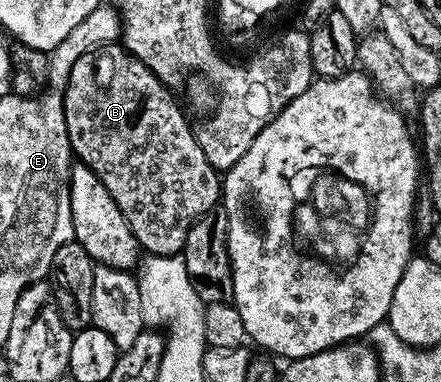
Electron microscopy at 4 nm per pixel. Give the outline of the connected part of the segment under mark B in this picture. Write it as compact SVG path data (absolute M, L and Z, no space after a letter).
M112 42L102 44L99 48L94 48L91 52L81 54L81 58L77 58L77 62L73 62L73 70L69 70L67 88L63 92L63 113L65 114L67 137L71 143L74 159L80 164L89 166L89 170L93 170L93 174L97 174L97 178L101 178L101 182L105 186L105 190L109 190L113 202L117 202L117 206L121 210L125 222L129 222L129 226L137 238L140 249L152 256L173 256L182 253L185 246L185 238L189 234L191 227L206 212L211 211L212 208L220 203L221 176L220 173L215 171L214 166L209 162L209 158L205 158L205 150L201 150L198 135L193 131L193 128L191 132L191 124L183 117L183 112L179 109L178 102L162 87L166 88L161 83L159 77L154 76L136 56L131 55L123 47L122 43Z

